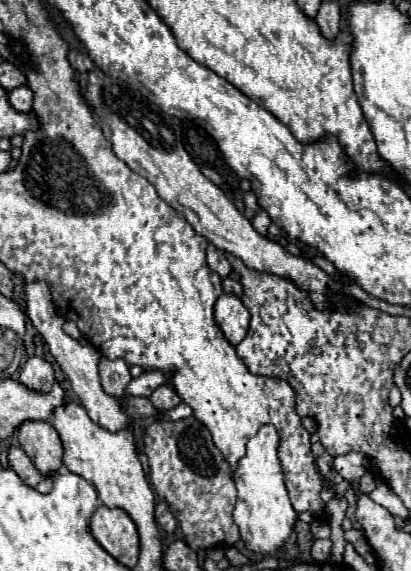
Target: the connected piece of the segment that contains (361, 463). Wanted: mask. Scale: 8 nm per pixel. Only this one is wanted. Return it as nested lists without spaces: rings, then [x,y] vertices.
[[[349,452],[349,454],[343,454],[339,458],[333,460],[333,466],[335,470],[349,482],[353,480],[359,480],[367,470],[369,470],[369,464],[367,464],[367,458],[361,454],[361,452]]]

